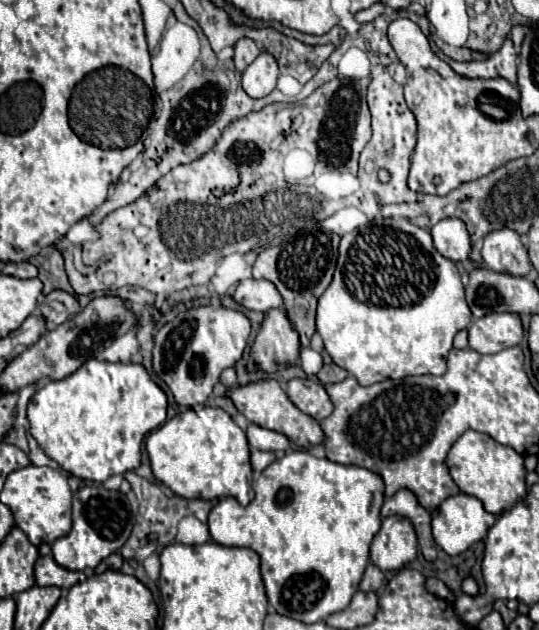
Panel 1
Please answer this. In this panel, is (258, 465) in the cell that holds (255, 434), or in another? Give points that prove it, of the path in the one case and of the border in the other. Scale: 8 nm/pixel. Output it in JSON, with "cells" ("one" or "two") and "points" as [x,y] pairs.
{"cells":"two","points":[[251,450],[257,449],[271,451],[278,454]]}

